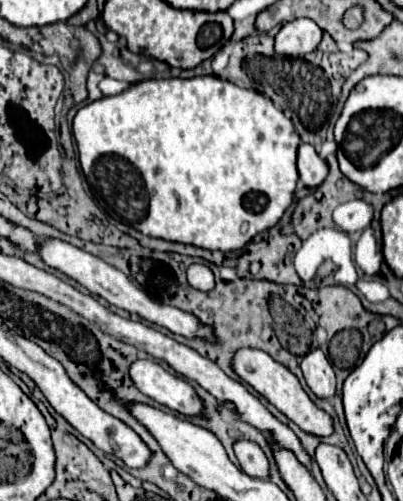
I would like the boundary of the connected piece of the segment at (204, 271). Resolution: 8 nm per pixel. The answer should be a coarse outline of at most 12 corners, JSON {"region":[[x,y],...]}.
{"region":[[191,265],[187,279],[199,291],[215,287],[207,265]]}

